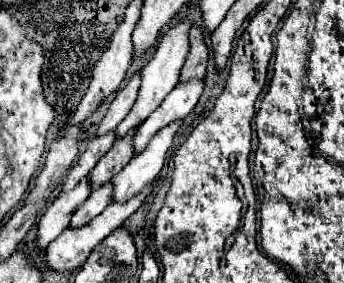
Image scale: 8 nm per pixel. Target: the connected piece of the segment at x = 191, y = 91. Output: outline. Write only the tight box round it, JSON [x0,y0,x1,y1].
[134,80,204,154]

